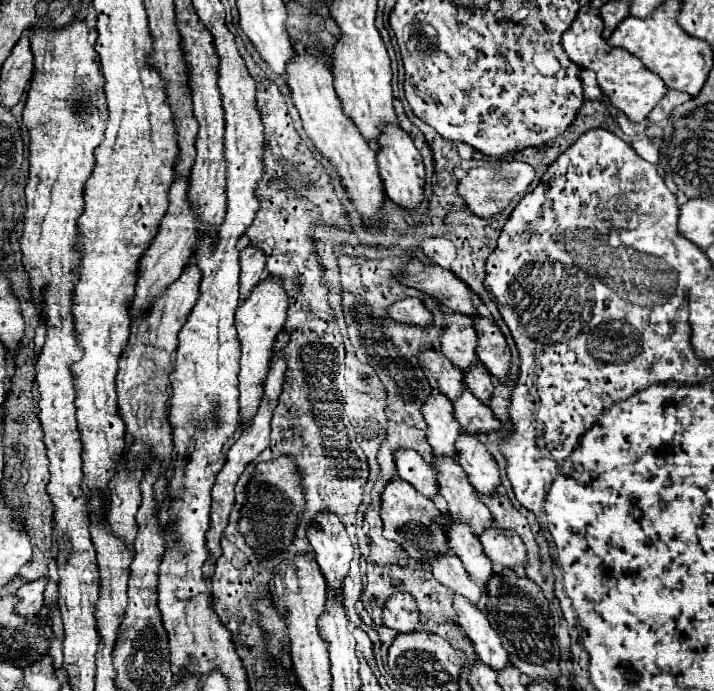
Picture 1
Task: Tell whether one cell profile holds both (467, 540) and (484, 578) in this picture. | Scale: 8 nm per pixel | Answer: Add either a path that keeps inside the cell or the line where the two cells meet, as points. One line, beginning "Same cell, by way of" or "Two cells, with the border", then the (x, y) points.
Same cell, by way of (470, 559)

